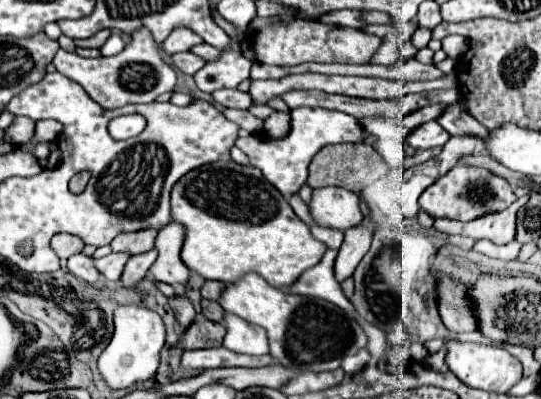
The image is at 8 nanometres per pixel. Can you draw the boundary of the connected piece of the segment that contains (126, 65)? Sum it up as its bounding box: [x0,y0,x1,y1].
[56,29,176,109]

